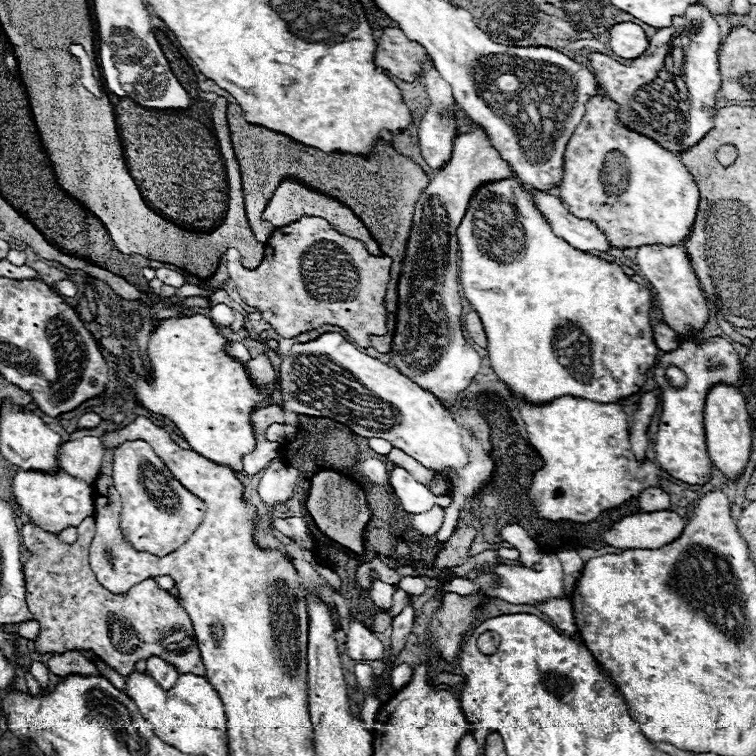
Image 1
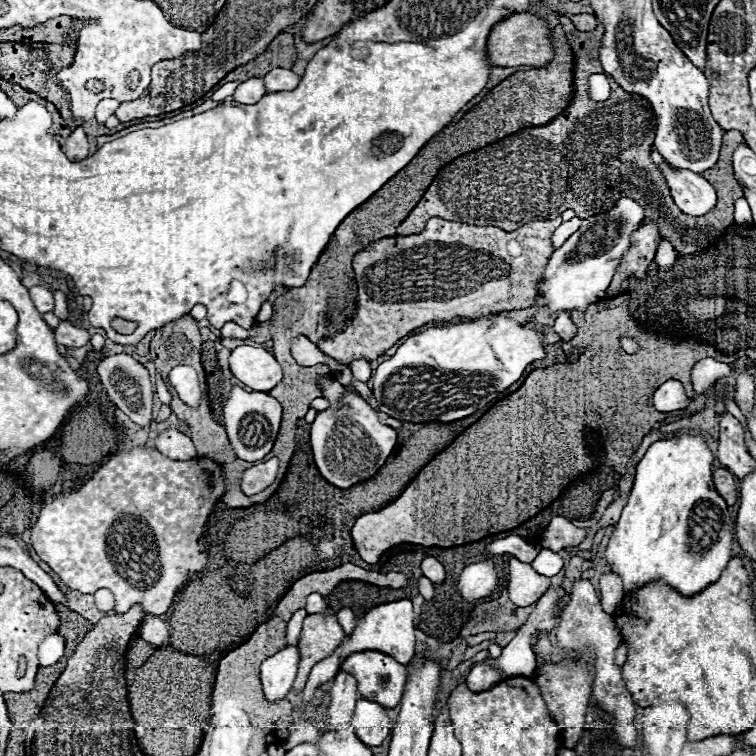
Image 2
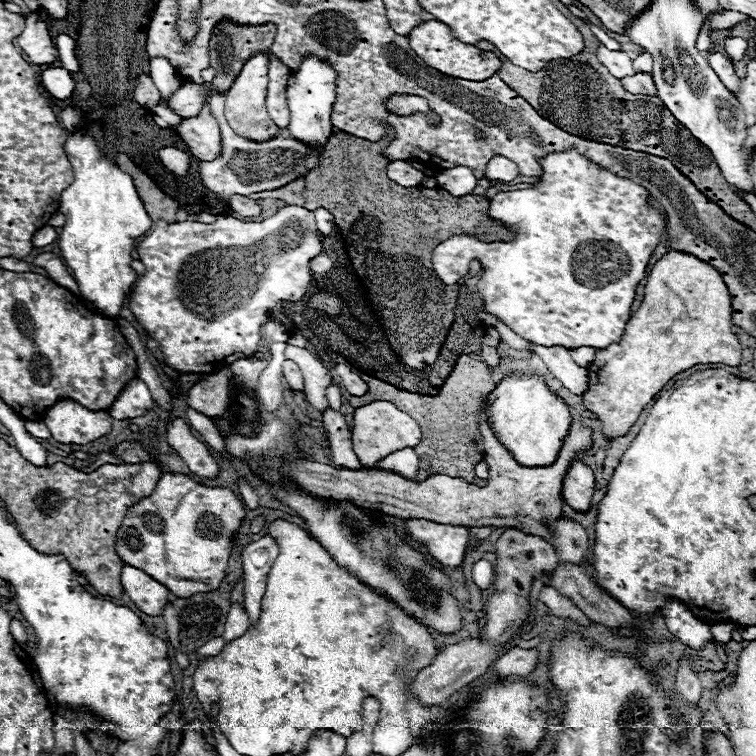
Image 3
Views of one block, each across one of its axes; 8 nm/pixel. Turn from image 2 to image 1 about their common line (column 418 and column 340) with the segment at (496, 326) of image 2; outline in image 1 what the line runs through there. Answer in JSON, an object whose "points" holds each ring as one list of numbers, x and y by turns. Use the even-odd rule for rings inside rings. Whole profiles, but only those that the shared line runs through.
{"points":[[324,332,316,340,294,344,280,362,278,380,280,394,276,402,294,414,332,418,346,424,358,436,384,438,426,468,456,468,460,478,454,488,454,502,460,506,494,472,494,460,482,452,478,440,454,422,450,412,428,390,408,380,394,366,362,354,338,332]]}

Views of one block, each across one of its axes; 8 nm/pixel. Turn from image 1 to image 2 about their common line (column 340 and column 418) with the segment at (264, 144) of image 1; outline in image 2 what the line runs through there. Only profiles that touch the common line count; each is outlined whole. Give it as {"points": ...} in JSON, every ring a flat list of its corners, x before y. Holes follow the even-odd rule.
{"points":[[556,26,552,30,552,48,554,48,554,58,548,66,544,68,534,68,528,72,516,72,512,76,508,76,506,80,502,80,498,86,494,86,468,114,464,114,456,124,446,126,442,132,438,132,420,152,418,156,406,166,402,168,402,172,398,172,398,176,394,176,394,180,388,180,370,200,366,200,366,204,360,204,354,212,350,212,350,216,338,226,336,234,332,236,332,242,328,244,328,248,322,252,318,264,312,268,308,282,302,288,286,288,282,296,276,298,274,302,274,316,272,316,272,326,270,326,270,334,272,334,272,352,276,356,276,360,280,362,280,366,284,368,284,378,278,386,274,386,268,394,274,396,280,404,284,404,282,408,282,428,280,434,276,438,276,444,272,448,272,452,264,458,280,458,280,470,278,470,278,478,272,486,268,486,264,492,254,494,254,496,246,496,246,494,224,494,220,498,220,502,228,504,230,508,248,508,252,504,260,504,264,500,268,500,272,496,272,492,280,486,288,462,292,458,294,452,294,432,296,432,296,420,304,418,304,414,310,410,312,400,322,396,322,390,318,390,318,386,310,386,316,384,322,376,330,376,332,370,326,364,318,364,314,368,302,368,298,366,298,362,292,358,292,338,296,336,306,336,310,338,314,344,318,344,322,338,330,338,338,332,344,330,344,326,322,326,322,324,346,324,352,320,352,316,356,314,356,294,348,294,356,290,354,284,354,270,352,270,352,258,362,252,368,244,380,240,380,238,388,238,388,236,396,236,396,228,398,224,402,224,406,220,406,216,414,210,414,206,420,202,420,198,424,196,426,188,432,184,434,176,438,174,440,168,444,168,446,164,450,164,452,160,456,160,462,154,480,150,504,136,510,136,522,128,530,128,530,126,544,126,550,120,554,120,572,100,572,66,574,66,574,56,572,50,566,42,564,30,562,26]]}

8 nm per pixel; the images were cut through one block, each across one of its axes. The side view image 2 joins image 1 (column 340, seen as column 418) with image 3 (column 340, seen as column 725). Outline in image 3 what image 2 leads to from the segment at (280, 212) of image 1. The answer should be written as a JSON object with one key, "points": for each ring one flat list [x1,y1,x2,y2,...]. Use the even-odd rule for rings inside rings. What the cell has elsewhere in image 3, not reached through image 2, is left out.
{"points":[[388,132,386,138,378,142,346,136,346,134,336,134,332,140,328,140,328,156,324,156,324,164,320,168,312,170,304,178,304,208,308,210,318,210,326,208,334,216,334,224,338,226,340,234,344,236,344,246,350,256,350,262,366,290,366,296,378,314,378,320,384,326,386,338,392,346,392,350,402,358,412,368,424,368,428,364,434,364,440,352,440,346,444,344,444,338,454,322,454,306,456,306,456,296,458,289,465,280,476,276,482,269,478,260,473,260,470,264,469,273,462,277,454,285,442,286,432,270,432,250,436,244,446,240,448,236,468,232,476,234,478,238,514,238,516,234,510,232,502,224,494,224,488,216,490,200,476,196,476,194,466,194,466,196,452,196,450,192,442,188,424,188,424,186,410,186,404,188,390,180,386,176,388,160,382,156,384,148,390,146,390,142,396,136]]}

